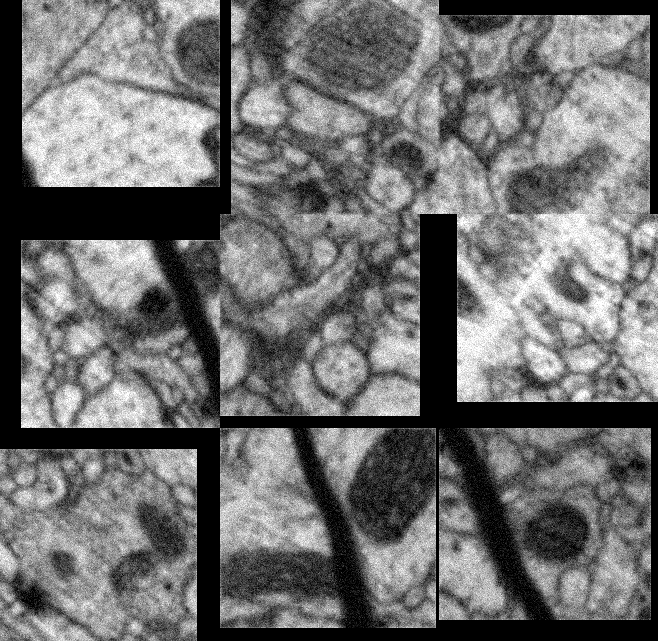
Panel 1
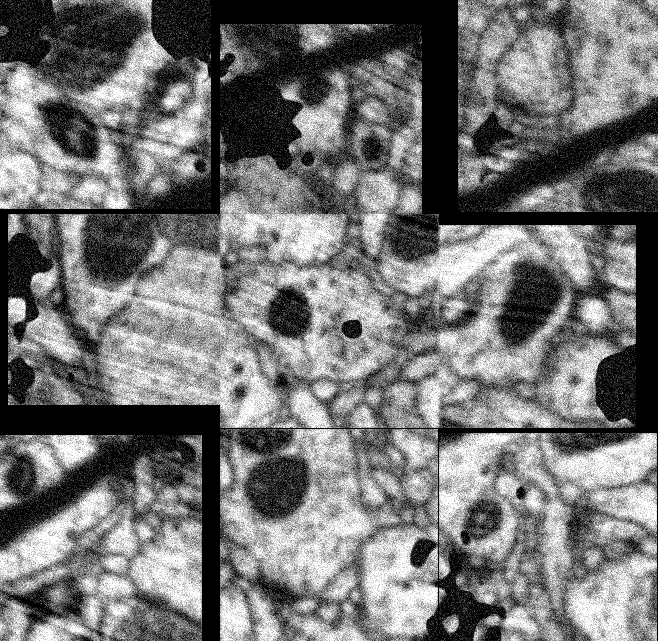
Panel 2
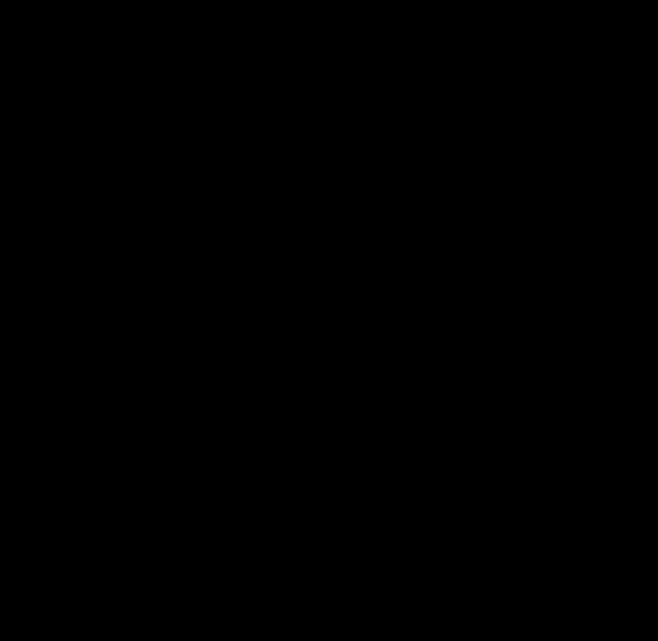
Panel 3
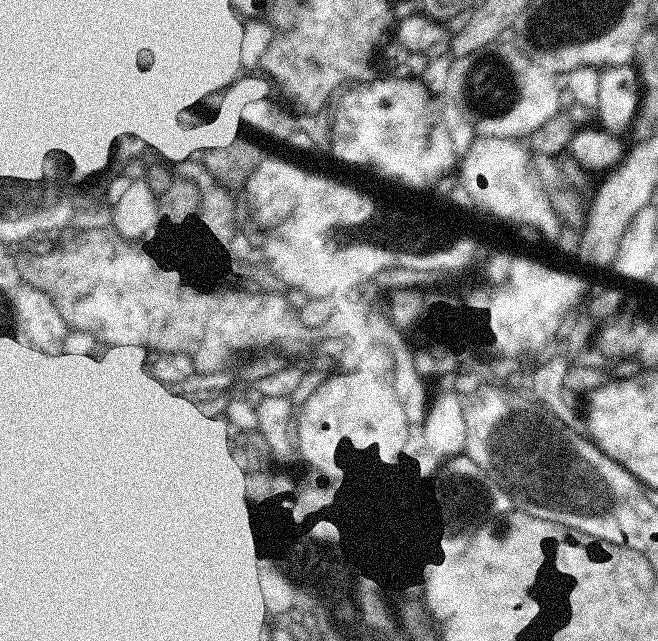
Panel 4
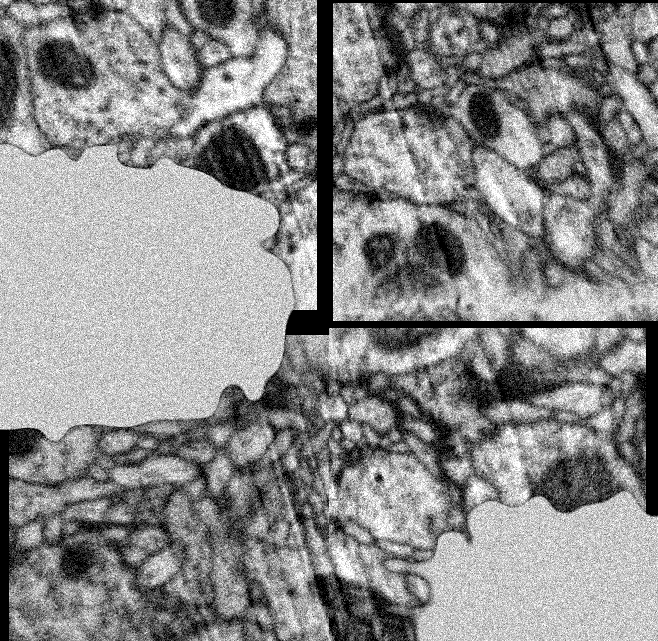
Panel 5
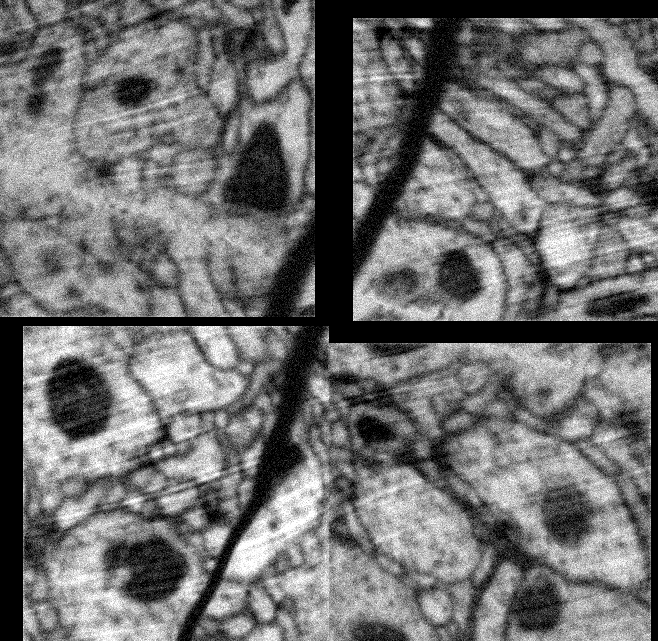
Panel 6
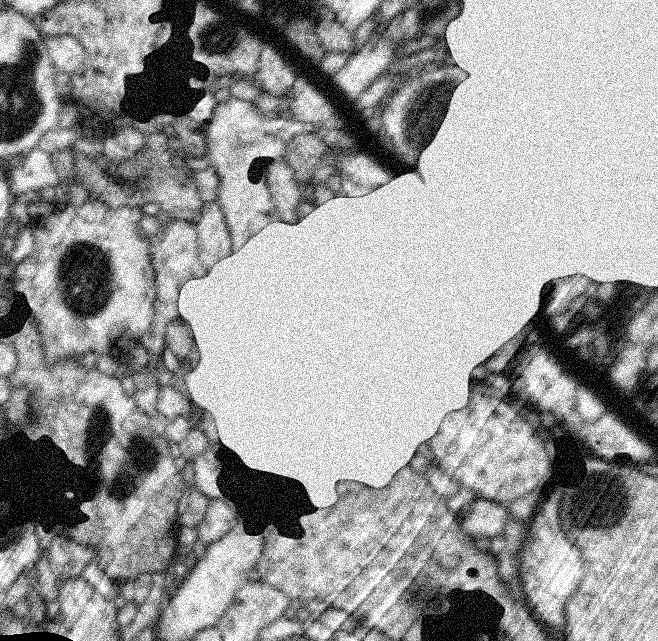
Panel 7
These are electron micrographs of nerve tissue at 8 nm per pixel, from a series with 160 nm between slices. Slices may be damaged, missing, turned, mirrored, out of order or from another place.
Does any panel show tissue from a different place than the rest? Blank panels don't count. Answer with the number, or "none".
1

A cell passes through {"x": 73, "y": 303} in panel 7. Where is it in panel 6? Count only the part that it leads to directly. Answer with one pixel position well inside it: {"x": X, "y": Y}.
{"x": 72, "y": 402}

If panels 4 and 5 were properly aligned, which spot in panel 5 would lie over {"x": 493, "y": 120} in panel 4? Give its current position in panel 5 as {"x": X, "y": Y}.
{"x": 494, "y": 154}

